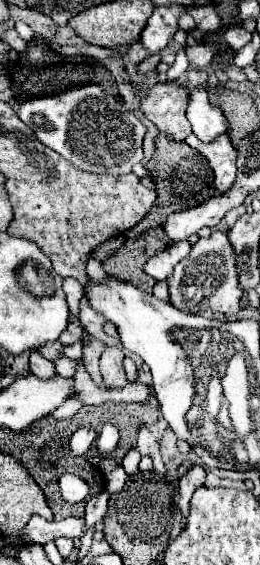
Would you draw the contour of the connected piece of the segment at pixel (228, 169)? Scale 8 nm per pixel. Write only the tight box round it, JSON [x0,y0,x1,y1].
[185,134,237,194]

